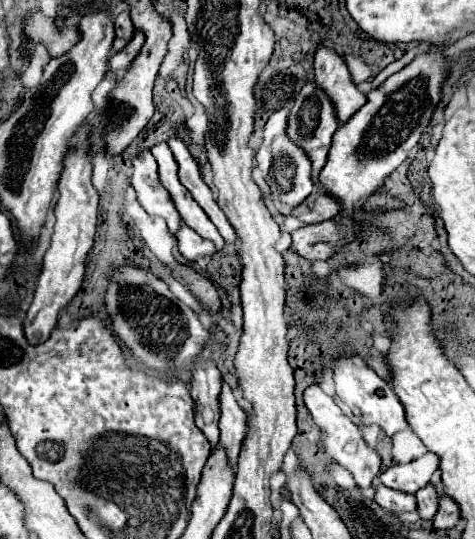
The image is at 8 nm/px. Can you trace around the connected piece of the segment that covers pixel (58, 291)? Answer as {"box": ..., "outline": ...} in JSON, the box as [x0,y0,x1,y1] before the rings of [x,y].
{"box":[25,127,99,343],"outline":[[[85,127],[75,135],[73,147],[65,157],[63,175],[59,179],[59,199],[55,205],[55,227],[51,237],[51,247],[43,259],[43,271],[39,275],[37,291],[25,319],[25,337],[29,343],[41,343],[49,337],[57,325],[57,313],[65,307],[79,291],[85,275],[85,257],[93,247],[95,223],[97,223],[97,201],[99,195],[91,185],[91,157],[87,151]]]}

